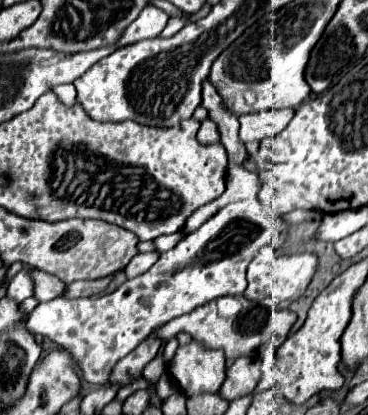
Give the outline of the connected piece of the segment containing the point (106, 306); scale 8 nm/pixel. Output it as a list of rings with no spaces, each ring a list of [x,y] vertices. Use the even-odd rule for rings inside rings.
[[[246,199],[238,203],[230,203],[206,223],[202,223],[194,233],[180,239],[180,243],[160,253],[160,259],[142,275],[124,281],[116,291],[92,297],[78,297],[78,299],[52,299],[40,303],[26,321],[26,327],[42,337],[48,337],[52,343],[60,345],[70,353],[80,369],[80,377],[88,383],[96,385],[110,385],[110,373],[114,365],[128,355],[138,343],[142,343],[150,333],[166,325],[168,321],[194,311],[200,305],[210,303],[212,299],[224,295],[242,295],[246,289],[246,267],[260,251],[260,247],[268,245],[280,233],[280,221],[270,217],[270,213],[260,205],[258,199]]]

